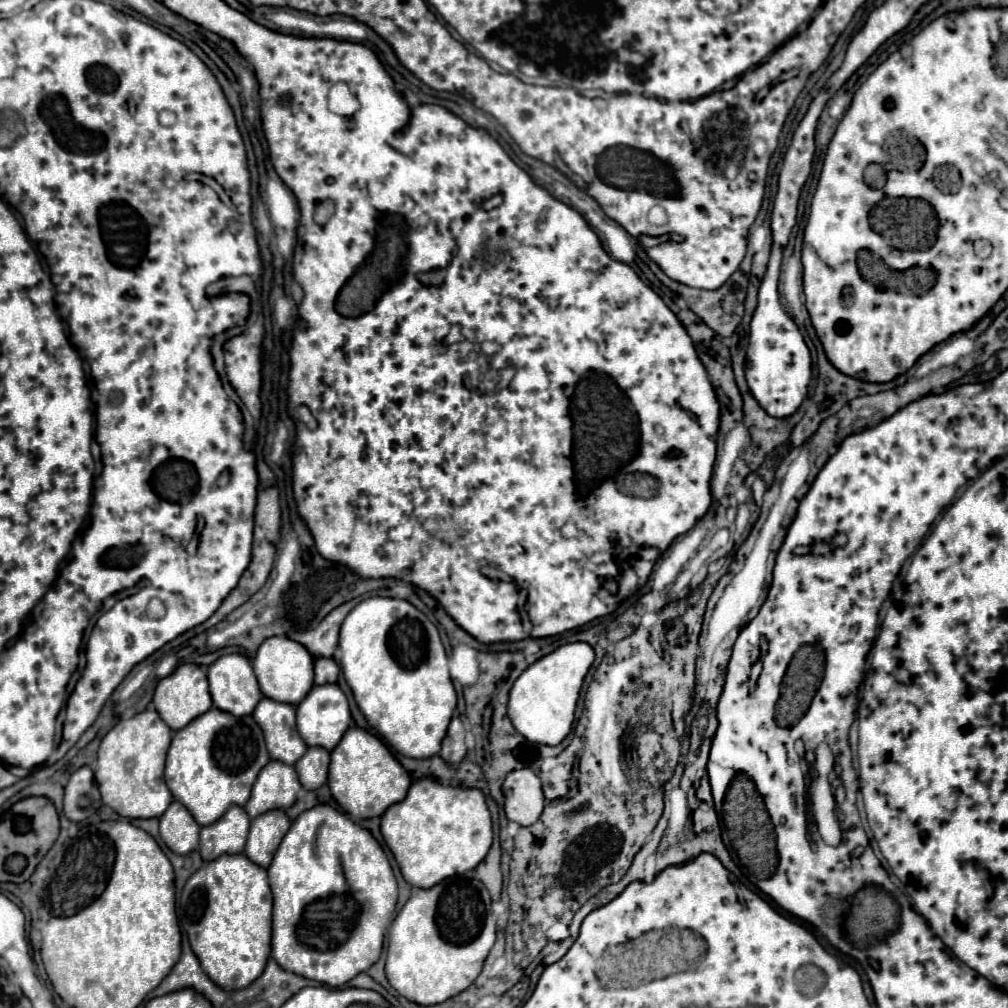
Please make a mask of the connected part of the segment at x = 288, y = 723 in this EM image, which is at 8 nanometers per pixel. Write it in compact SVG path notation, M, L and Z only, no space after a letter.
M263 697L257 703L253 717L263 729L267 751L271 759L287 761L289 765L293 765L299 757L303 757L307 745L295 727L295 707L293 705Z

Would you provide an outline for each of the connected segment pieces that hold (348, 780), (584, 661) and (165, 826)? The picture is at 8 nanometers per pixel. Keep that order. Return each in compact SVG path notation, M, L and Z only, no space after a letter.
M353 725L345 731L339 745L331 751L327 783L335 801L349 815L369 819L381 815L395 801L403 801L403 797L407 795L407 785L411 785L411 775L377 735Z
M567 643L555 649L553 653L537 659L529 665L515 681L509 693L509 719L513 727L531 743L539 745L557 745L561 743L573 725L575 705L579 699L579 691L583 685L583 677L587 675L595 653L587 643Z
M173 801L161 819L161 839L165 845L179 855L191 853L199 845L199 823L179 801Z

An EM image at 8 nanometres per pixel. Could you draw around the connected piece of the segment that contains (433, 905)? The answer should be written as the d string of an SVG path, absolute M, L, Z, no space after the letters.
M455 875L431 889L413 887L409 901L389 927L387 979L399 995L413 1003L443 1003L477 979L495 943L495 931L491 897L481 881L471 881L469 875Z

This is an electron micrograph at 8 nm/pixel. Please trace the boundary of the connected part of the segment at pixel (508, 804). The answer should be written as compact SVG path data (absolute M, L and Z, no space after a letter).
M529 769L511 771L503 783L505 793L505 815L509 821L515 821L519 825L533 825L545 805L541 781L539 777Z

